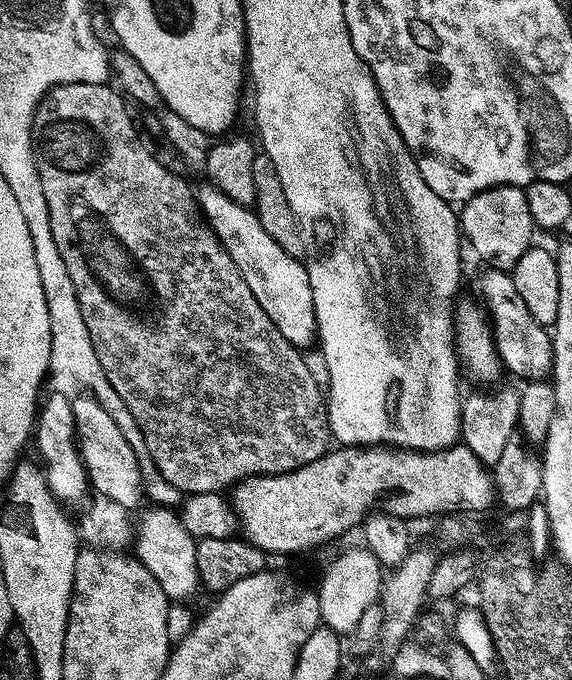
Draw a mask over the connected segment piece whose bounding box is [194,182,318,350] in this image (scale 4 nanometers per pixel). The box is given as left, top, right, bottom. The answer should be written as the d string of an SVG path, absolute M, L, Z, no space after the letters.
M204 182L194 192L199 211L206 221L207 227L220 240L220 245L230 254L234 266L238 266L238 274L242 274L246 286L250 286L250 294L258 301L258 306L266 310L266 318L278 326L282 338L294 347L307 350L317 343L316 315L314 314L314 290L310 290L310 274L303 259L286 254L266 230L262 230L262 222L258 222L252 208L243 208L238 202L226 198L222 190L212 183Z

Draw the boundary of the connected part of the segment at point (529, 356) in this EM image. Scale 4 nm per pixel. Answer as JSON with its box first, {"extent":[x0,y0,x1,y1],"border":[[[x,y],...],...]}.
{"extent":[480,270,552,382],"border":[[[488,270],[480,280],[480,292],[484,295],[483,307],[490,317],[490,331],[496,349],[500,355],[501,365],[508,368],[524,382],[543,380],[552,371],[552,338],[549,329],[539,324],[526,310],[511,275],[504,270]]]}

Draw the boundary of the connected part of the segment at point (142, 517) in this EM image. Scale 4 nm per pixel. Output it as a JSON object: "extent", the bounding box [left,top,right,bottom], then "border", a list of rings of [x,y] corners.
{"extent":[132,504,199,601],"border":[[[150,504],[137,513],[132,552],[154,574],[155,580],[171,601],[188,600],[196,588],[199,589],[196,540],[187,532],[179,515],[171,507]]]}

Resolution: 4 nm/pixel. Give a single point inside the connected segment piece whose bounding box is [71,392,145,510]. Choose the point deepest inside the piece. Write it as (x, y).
(108, 458)

